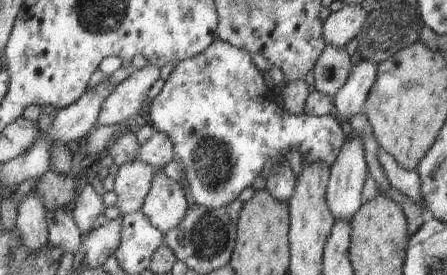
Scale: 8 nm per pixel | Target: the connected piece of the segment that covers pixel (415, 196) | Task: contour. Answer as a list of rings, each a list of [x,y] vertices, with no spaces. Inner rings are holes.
[[[379,149],[377,155],[379,164],[393,189],[398,189],[406,197],[410,197],[418,206],[422,206],[422,195],[420,195],[420,178],[416,171],[406,171],[398,165],[397,161],[389,154]]]

